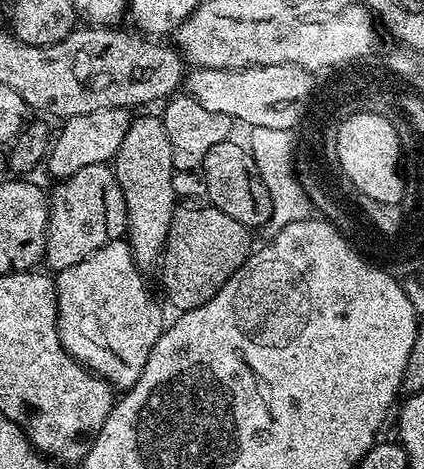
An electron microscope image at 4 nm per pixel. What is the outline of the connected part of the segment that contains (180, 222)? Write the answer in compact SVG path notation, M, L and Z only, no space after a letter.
M179 204L172 215L172 227L168 231L166 248L164 250L164 266L166 265L166 297L175 305L175 310L185 311L195 309L208 299L212 299L236 275L236 271L244 264L252 252L250 245L251 230L245 225L236 223L232 215L224 215L224 211L202 205Z

